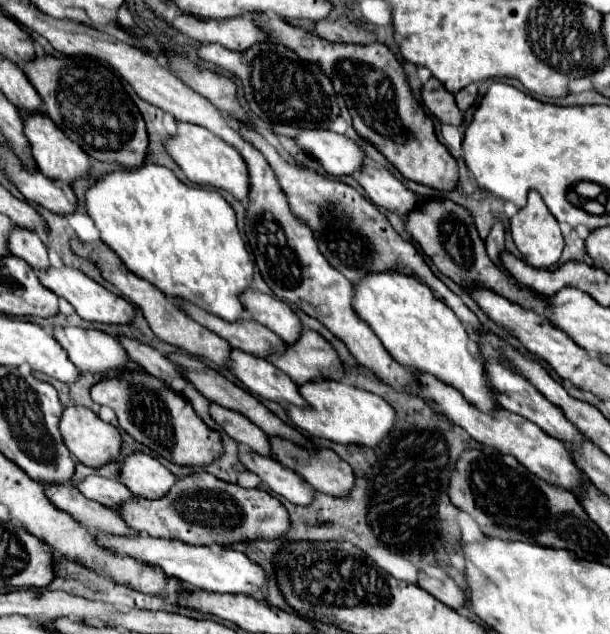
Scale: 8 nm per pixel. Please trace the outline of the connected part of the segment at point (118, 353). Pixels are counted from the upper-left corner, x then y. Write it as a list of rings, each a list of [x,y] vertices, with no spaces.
[[[55,328],[53,338],[63,346],[69,360],[87,372],[117,372],[127,364],[127,354],[115,336],[95,328]]]

